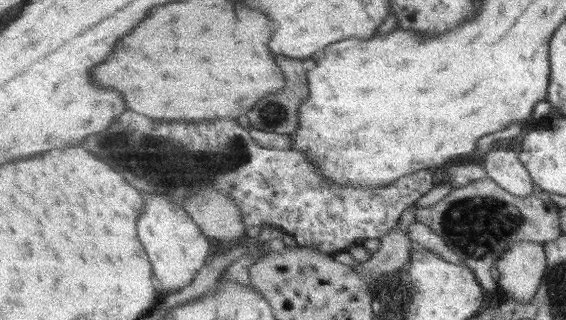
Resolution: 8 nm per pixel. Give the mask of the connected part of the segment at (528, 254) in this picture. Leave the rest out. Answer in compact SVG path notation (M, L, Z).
M515 243L499 258L499 288L504 298L515 297L520 303L530 303L537 295L548 268L548 253L542 243Z

